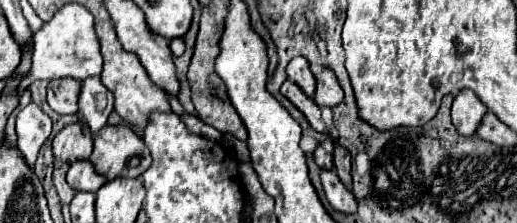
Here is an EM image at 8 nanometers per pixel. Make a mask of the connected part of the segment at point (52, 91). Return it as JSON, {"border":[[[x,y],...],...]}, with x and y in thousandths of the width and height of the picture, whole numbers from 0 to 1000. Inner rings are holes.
{"border":[[[126,345],[103,354],[91,381],[91,462],[106,507],[149,507],[149,408],[157,399],[157,363]]]}

